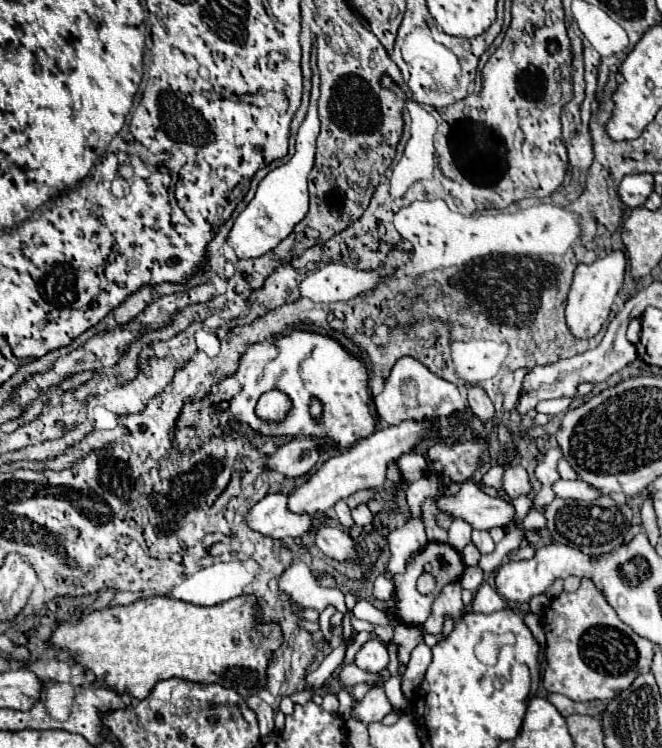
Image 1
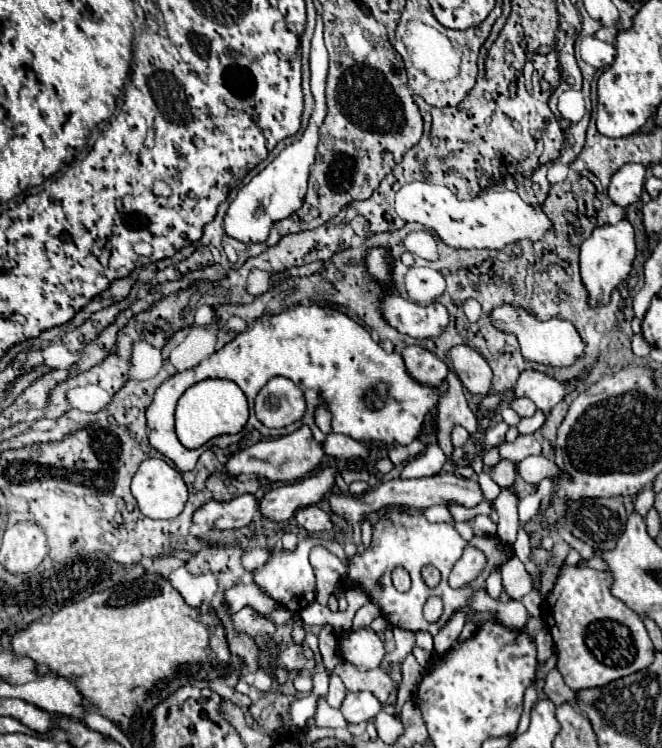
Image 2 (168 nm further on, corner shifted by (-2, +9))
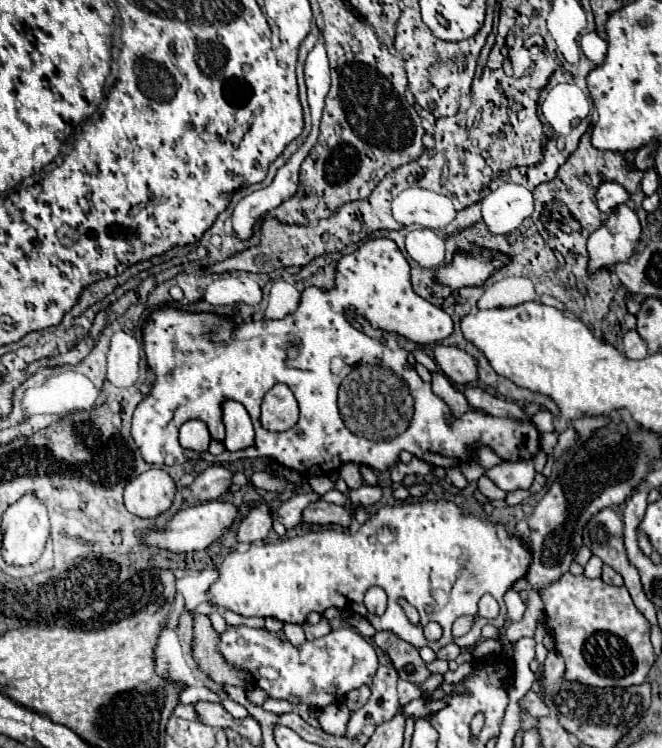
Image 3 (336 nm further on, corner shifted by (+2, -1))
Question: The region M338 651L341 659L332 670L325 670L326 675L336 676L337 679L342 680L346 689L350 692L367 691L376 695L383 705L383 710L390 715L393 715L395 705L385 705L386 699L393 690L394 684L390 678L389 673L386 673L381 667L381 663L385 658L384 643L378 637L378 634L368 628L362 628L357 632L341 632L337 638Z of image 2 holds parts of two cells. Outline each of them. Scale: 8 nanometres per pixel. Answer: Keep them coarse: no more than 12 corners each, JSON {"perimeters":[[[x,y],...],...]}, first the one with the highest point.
{"perimeters":[[[369,627],[341,632],[341,659],[358,670],[381,667],[384,643]],[[340,659],[328,677],[342,680],[350,692],[372,692],[383,710],[394,684],[382,667],[358,670]]]}

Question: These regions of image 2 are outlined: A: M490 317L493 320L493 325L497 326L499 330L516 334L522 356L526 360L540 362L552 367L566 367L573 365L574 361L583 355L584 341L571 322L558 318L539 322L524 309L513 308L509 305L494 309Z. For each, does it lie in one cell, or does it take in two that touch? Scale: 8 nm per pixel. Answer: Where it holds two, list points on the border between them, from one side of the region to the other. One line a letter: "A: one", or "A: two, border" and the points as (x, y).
A: one

